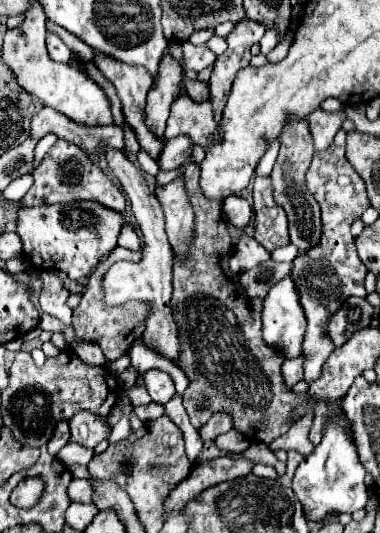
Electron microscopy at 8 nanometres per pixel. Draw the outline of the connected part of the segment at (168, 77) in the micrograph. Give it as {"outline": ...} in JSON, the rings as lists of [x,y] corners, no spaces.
{"outline":[[[165,55],[159,63],[155,85],[151,87],[151,91],[147,95],[147,109],[145,109],[147,125],[153,129],[155,135],[163,137],[169,109],[183,91],[181,81],[183,81],[181,63],[173,55]]]}

